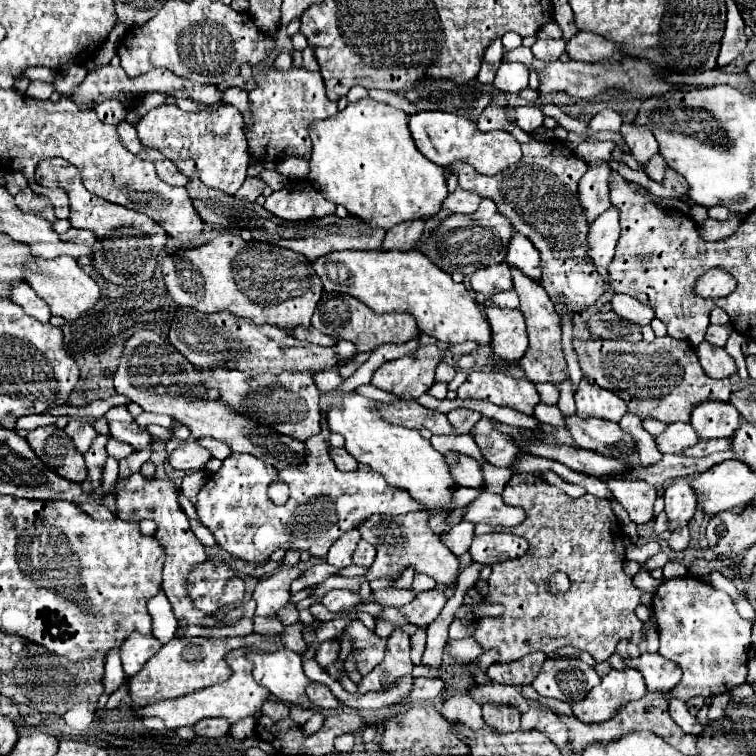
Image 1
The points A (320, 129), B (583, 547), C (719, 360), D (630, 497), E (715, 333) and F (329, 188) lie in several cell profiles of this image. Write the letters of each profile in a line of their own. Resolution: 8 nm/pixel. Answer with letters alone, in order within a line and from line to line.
A F
B
C
D
E

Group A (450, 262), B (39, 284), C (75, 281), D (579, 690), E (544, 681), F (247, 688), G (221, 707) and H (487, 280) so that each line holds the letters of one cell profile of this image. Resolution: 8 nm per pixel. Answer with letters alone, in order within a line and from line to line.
A
B C
D E
F G
H

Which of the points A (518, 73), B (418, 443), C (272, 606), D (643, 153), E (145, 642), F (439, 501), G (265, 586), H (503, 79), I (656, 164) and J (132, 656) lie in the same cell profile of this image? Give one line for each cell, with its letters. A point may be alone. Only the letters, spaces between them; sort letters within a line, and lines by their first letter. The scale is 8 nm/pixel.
A H
B F
C G
D
E J
I

